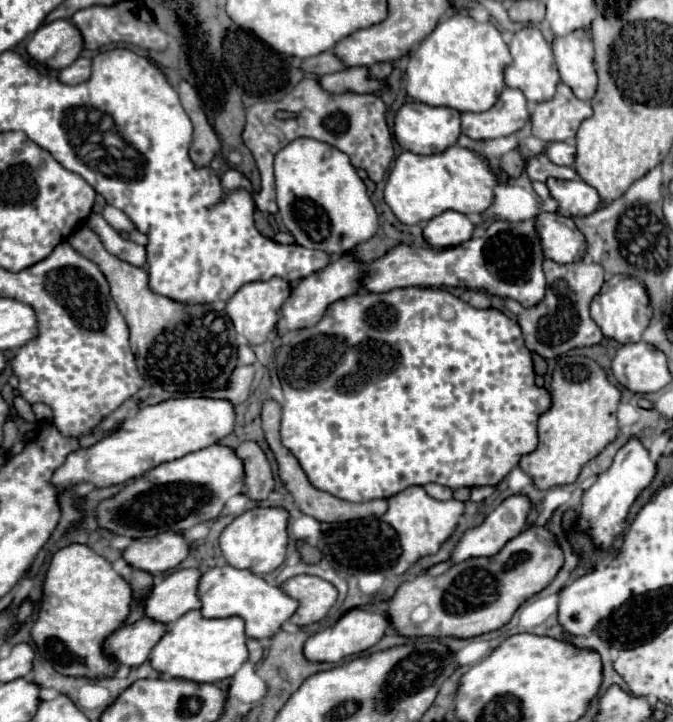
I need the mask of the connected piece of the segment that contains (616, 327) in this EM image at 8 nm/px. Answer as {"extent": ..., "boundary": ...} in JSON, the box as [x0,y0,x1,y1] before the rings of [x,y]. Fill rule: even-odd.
{"extent":[591,275,653,343],"boundary":[[[613,275],[609,281],[603,283],[601,291],[591,301],[591,319],[599,325],[605,337],[615,339],[619,343],[633,343],[641,339],[643,329],[649,325],[653,317],[651,303],[647,289],[643,281],[637,277],[625,277],[625,275]]]}

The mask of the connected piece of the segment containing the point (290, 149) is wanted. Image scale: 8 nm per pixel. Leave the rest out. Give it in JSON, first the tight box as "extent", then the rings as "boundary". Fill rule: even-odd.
{"extent":[275,139,377,255],"boundary":[[[295,139],[275,155],[275,185],[277,185],[277,205],[285,227],[293,233],[295,243],[307,249],[319,249],[327,255],[339,255],[351,251],[355,245],[369,241],[377,233],[377,212],[359,179],[355,167],[345,153],[331,149],[315,139]]]}

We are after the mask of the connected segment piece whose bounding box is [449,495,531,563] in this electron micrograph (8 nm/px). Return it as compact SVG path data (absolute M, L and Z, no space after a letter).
M525 495L507 497L501 505L497 505L497 507L483 519L481 525L471 527L471 529L467 529L467 531L463 533L463 537L457 541L455 549L451 551L449 561L461 563L461 561L471 559L471 557L493 557L495 553L499 553L499 549L503 549L503 545L505 545L507 541L511 541L513 537L517 537L517 535L525 529L525 521L527 521L529 509L531 509L531 501L529 501Z

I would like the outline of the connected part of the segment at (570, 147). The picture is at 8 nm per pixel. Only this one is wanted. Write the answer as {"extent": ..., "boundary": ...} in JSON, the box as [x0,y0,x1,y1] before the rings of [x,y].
{"extent":[543,143,575,167],"boundary":[[[547,143],[543,153],[555,165],[571,167],[575,161],[575,145],[573,143]]]}

